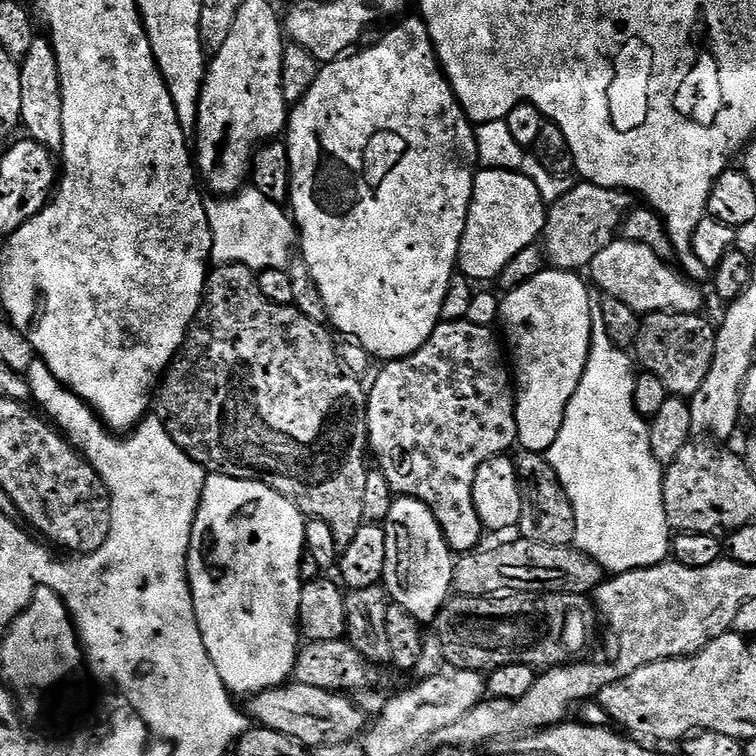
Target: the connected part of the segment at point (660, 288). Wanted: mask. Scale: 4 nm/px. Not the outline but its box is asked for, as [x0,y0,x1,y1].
[590,238,704,314]

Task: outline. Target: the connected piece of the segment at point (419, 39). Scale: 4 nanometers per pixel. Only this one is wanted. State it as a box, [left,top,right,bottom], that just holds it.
[286,18,478,362]

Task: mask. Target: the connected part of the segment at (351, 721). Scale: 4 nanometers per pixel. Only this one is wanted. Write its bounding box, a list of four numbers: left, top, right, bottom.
[247,682,366,750]

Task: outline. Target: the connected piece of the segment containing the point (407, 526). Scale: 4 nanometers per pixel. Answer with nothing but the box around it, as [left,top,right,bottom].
[382,496,454,626]

